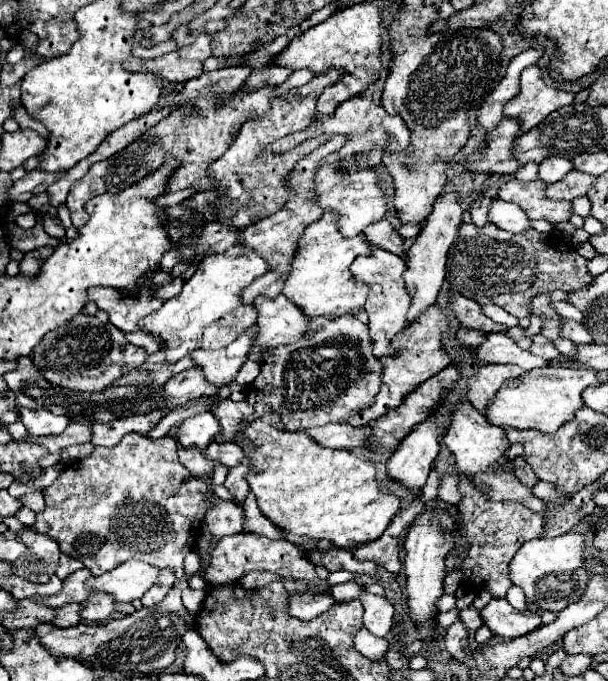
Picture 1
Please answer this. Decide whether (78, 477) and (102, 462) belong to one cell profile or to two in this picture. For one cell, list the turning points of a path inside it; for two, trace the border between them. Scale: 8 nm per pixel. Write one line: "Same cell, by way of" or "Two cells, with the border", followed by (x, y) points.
Same cell, by way of (98, 460)

